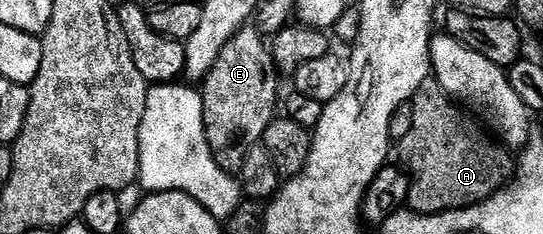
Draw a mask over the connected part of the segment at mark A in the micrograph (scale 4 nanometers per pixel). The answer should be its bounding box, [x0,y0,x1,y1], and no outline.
[398,77,505,215]

